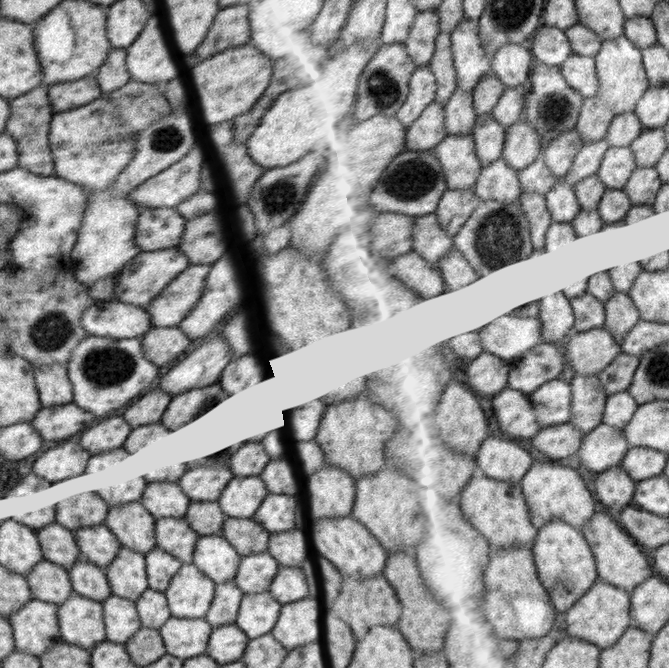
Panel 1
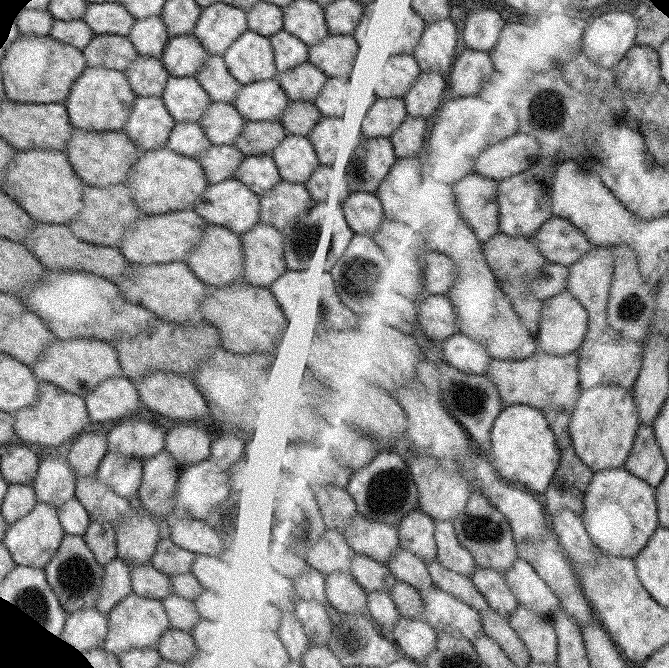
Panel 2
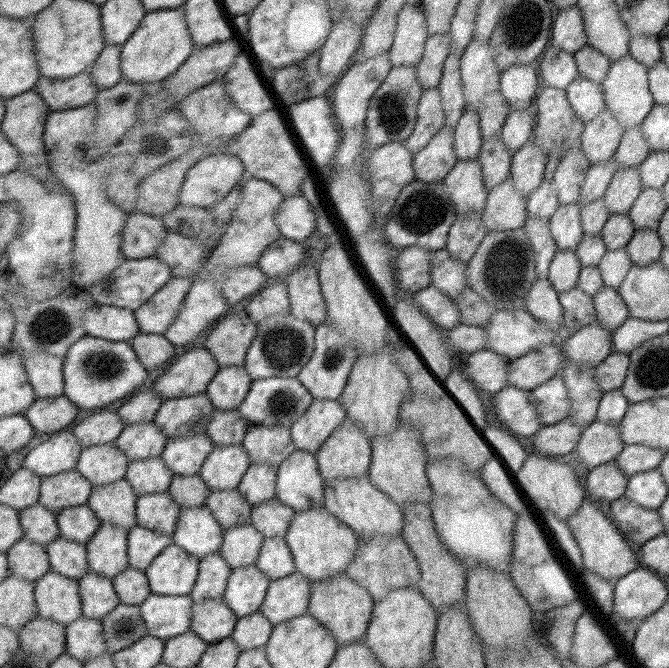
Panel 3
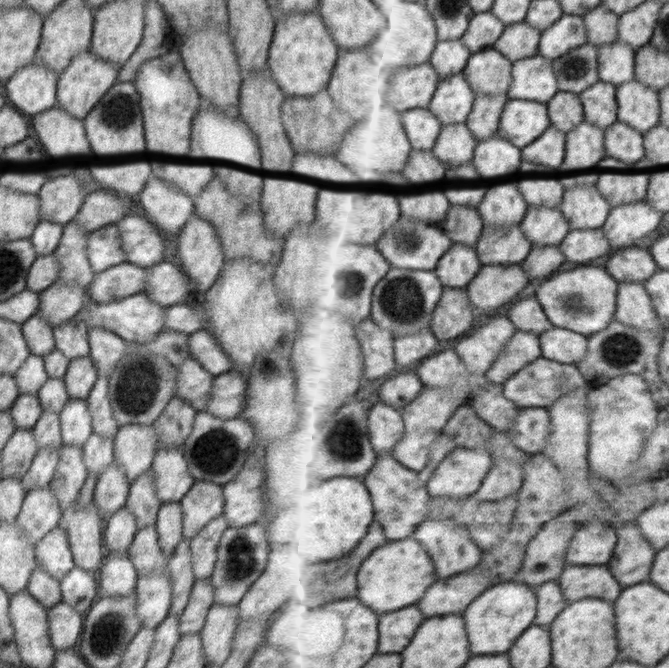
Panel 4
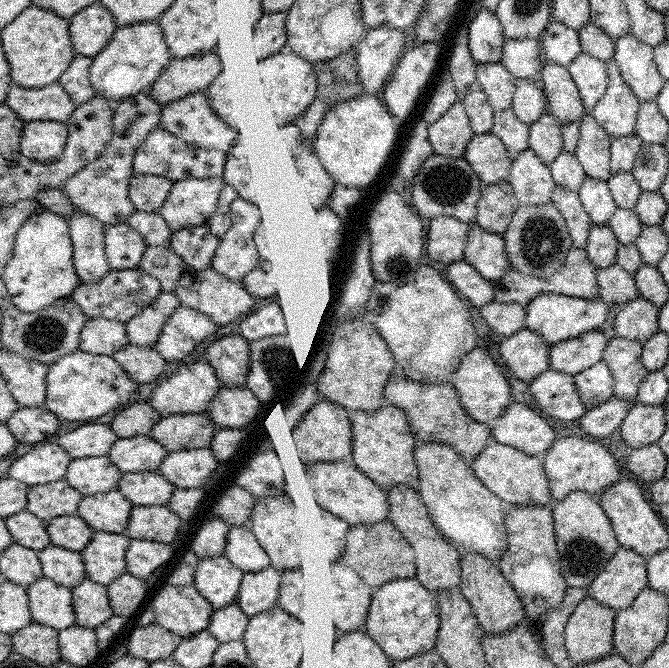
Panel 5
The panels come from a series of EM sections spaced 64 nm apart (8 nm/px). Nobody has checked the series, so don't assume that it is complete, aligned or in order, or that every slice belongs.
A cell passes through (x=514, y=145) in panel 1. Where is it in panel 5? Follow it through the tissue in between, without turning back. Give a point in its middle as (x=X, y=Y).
(x=546, y=141)

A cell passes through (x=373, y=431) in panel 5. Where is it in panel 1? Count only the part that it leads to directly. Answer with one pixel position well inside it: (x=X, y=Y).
(x=387, y=504)

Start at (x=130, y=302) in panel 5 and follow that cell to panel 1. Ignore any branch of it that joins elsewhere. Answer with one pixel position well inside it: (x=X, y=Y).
(x=147, y=277)

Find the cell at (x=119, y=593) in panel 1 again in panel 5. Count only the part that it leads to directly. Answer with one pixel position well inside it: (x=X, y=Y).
(x=106, y=559)

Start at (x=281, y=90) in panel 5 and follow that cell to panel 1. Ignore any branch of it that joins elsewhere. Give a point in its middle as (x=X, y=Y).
(x=227, y=86)

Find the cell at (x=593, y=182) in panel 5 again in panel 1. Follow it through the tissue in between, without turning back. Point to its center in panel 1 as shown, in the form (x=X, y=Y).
(x=560, y=201)

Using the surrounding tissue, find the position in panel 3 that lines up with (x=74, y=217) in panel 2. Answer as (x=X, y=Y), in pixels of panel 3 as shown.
(x=406, y=591)

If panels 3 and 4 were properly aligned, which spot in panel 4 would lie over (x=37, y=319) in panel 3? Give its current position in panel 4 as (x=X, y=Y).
(x=635, y=357)

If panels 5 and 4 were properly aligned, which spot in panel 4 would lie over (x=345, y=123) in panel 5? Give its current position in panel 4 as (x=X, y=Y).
(x=337, y=537)

